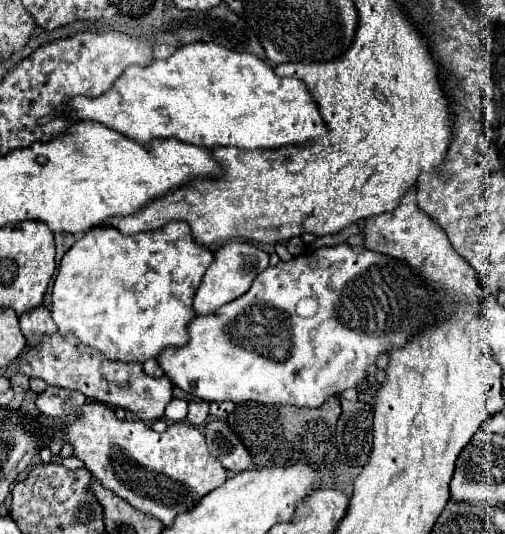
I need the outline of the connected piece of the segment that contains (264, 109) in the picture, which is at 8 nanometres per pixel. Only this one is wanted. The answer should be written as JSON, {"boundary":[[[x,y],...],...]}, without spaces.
{"boundary":[[[192,42],[176,48],[176,52],[164,60],[154,58],[146,66],[128,66],[108,92],[98,98],[74,96],[64,110],[76,120],[94,120],[108,128],[116,128],[140,144],[148,144],[154,138],[176,138],[202,148],[236,146],[256,150],[304,144],[326,134],[318,106],[306,90],[304,82],[296,78],[280,78],[258,56],[248,52],[234,52],[214,42]]]}

